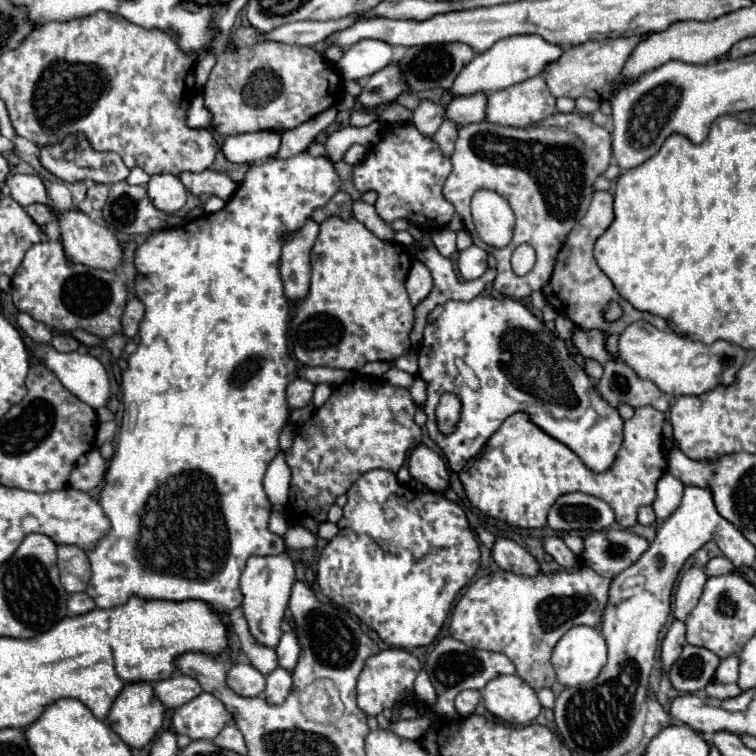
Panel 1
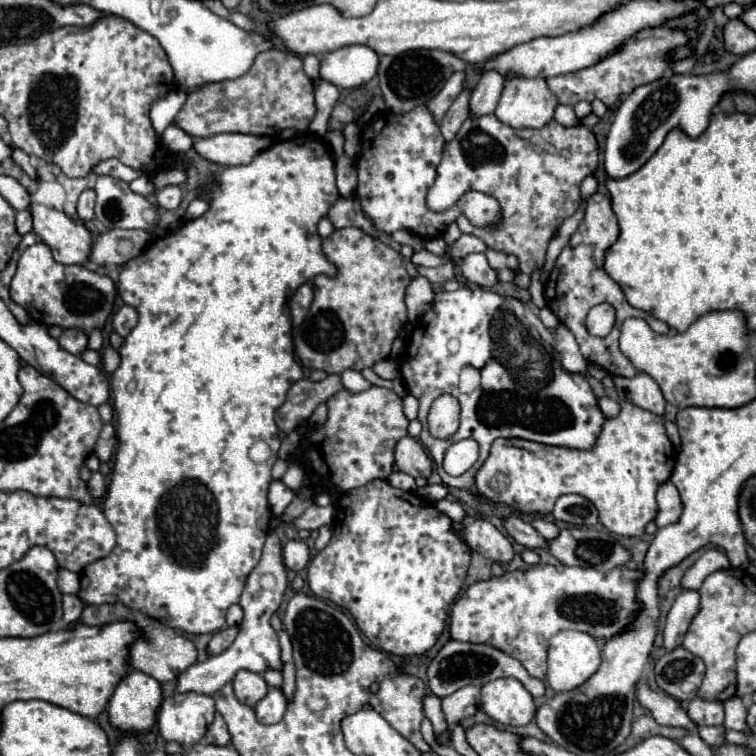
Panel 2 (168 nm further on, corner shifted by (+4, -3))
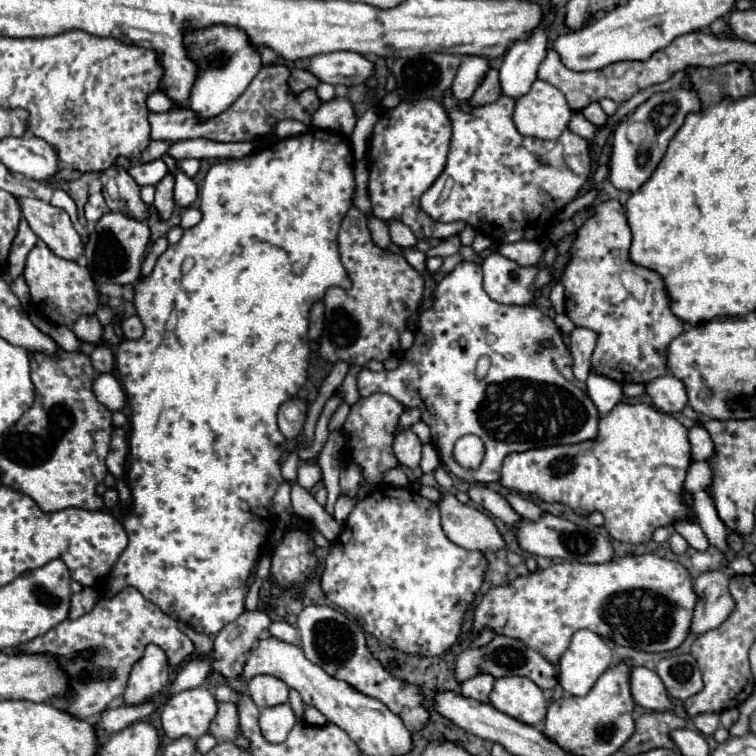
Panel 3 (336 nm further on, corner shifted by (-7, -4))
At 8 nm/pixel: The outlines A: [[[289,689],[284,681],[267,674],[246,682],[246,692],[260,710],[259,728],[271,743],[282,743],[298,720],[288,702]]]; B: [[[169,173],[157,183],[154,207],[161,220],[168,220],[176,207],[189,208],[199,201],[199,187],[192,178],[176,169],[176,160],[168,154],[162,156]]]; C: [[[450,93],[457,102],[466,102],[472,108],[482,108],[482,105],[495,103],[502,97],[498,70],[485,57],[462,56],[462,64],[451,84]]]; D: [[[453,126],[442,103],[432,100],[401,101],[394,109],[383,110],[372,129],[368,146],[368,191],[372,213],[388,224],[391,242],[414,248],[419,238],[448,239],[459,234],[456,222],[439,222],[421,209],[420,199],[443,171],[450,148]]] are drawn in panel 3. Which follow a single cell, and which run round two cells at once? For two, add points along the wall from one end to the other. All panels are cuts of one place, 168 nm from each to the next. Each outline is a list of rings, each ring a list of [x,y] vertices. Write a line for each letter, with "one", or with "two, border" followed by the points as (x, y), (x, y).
A: two, border (287, 702), (265, 706), (260, 710)
B: two, border (170, 172), (174, 178), (173, 200), (176, 206)
C: two, border (492, 66), (486, 71), (472, 92), (472, 95), (465, 101)
D: two, border (389, 224), (392, 220), (398, 220), (418, 238)

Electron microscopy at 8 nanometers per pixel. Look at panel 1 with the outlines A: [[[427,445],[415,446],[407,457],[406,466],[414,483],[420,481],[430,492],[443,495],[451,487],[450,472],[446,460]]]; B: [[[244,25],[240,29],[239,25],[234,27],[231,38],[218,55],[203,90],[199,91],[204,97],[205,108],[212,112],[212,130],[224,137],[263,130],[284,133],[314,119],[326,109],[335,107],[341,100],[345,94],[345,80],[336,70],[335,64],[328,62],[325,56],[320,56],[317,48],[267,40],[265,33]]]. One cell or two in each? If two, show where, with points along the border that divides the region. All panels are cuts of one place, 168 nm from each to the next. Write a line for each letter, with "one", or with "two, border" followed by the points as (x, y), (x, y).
A: one
B: one

